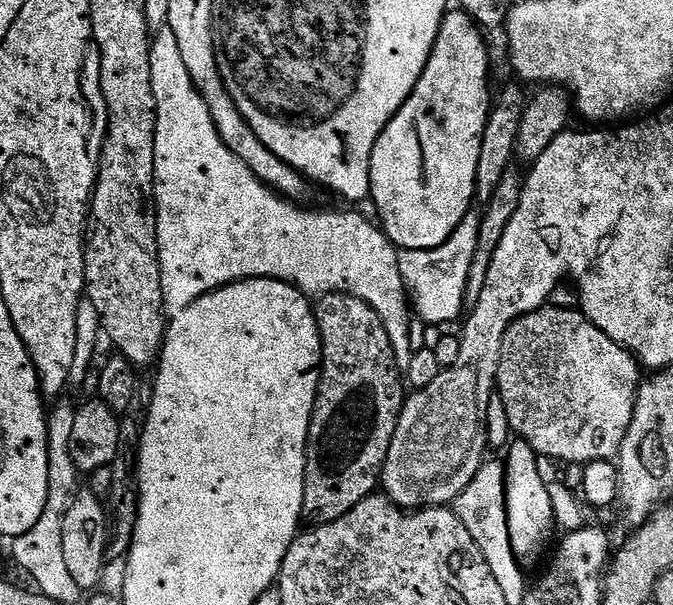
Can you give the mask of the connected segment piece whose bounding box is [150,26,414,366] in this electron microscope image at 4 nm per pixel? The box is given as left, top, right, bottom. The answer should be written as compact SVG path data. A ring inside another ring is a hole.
M168 27L155 29L151 37L152 49L150 50L150 82L154 86L154 98L156 99L156 133L154 134L154 211L156 213L156 241L158 242L158 254L160 255L160 277L162 278L162 298L164 299L164 311L169 317L176 316L186 306L190 306L198 298L206 294L225 288L228 284L236 284L240 280L281 280L287 284L293 284L299 292L309 298L329 296L332 292L345 292L348 296L362 298L362 302L369 304L382 318L386 326L386 334L390 334L392 349L396 355L397 365L407 366L414 351L412 344L412 320L414 312L410 307L408 289L404 286L404 279L398 270L398 249L383 231L375 223L372 224L364 216L356 212L307 212L304 208L296 208L293 201L283 197L279 192L272 191L268 185L259 178L222 142L218 130L214 126L214 118L210 118L210 110L198 94L190 74L186 71L186 65L178 51L178 38L174 38L174 30Z

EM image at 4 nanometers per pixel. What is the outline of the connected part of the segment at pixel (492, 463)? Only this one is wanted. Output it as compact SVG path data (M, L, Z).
M489 459L478 470L474 482L462 490L456 500L454 511L462 526L470 530L474 542L482 550L494 578L503 581L507 576L518 572L518 561L514 550L510 546L510 530L508 529L508 515L504 501L504 470L505 465L496 460Z

